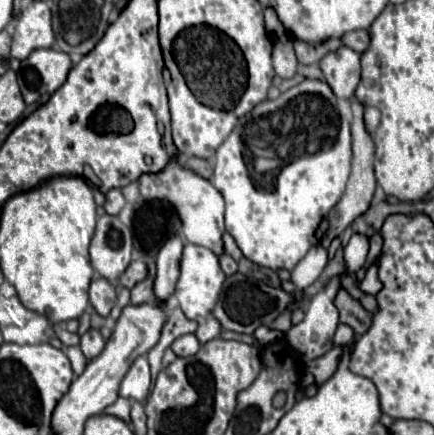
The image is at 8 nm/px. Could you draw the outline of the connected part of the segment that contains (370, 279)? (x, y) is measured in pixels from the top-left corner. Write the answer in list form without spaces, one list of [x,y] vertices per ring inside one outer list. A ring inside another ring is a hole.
[[[371,265],[369,269],[367,269],[367,275],[365,275],[365,279],[361,281],[361,285],[359,285],[365,293],[371,293],[371,295],[375,295],[383,285],[379,285],[379,279],[377,279],[377,267],[375,265]]]

